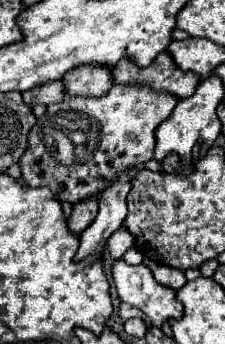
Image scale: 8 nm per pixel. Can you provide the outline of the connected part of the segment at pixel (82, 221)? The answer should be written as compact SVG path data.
M85 198L83 202L77 202L69 216L69 230L81 234L95 220L95 216L97 216L97 198Z

